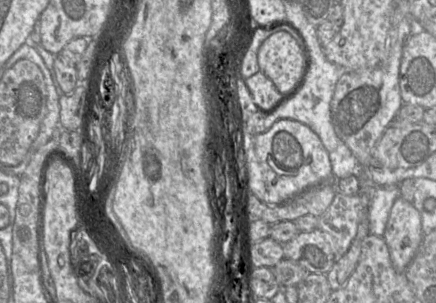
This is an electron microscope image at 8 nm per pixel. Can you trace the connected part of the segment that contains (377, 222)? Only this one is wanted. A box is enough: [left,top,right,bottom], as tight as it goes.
[369,185,400,236]

